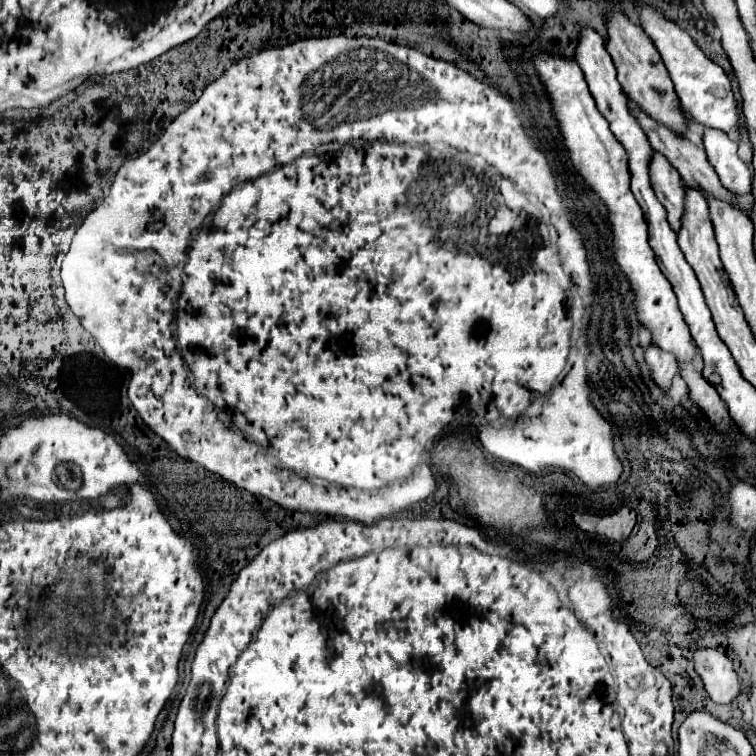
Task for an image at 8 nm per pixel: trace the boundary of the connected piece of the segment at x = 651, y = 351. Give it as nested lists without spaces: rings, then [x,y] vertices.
[[[650,343],[650,345],[646,347],[646,363],[648,363],[648,367],[652,369],[654,381],[656,381],[664,391],[668,391],[674,375],[678,375],[676,357],[672,357],[672,353],[660,351],[658,345]]]

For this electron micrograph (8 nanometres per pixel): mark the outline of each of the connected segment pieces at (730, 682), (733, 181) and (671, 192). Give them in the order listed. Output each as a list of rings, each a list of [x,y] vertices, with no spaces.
[[[698,649],[694,665],[714,703],[732,703],[740,695],[740,679],[732,661],[716,649]]]
[[[706,127],[704,147],[706,147],[710,165],[716,169],[716,173],[726,189],[730,189],[732,193],[738,193],[738,195],[752,191],[750,167],[738,157],[736,141],[732,141],[722,131]]]
[[[660,153],[652,155],[650,177],[656,197],[660,199],[660,203],[664,203],[668,211],[668,223],[678,233],[684,215],[684,197],[686,197],[686,187],[682,183],[682,177],[680,173],[676,173],[676,169],[672,169],[668,159]]]

